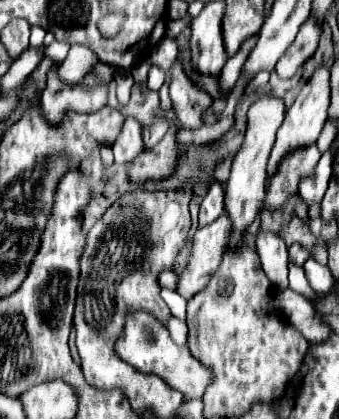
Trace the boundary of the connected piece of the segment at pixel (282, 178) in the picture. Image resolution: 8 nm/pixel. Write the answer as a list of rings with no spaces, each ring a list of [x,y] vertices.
[[[316,144],[308,148],[300,148],[300,152],[292,152],[292,156],[284,156],[280,160],[280,168],[276,168],[276,176],[268,182],[264,204],[270,208],[282,206],[290,196],[298,192],[298,184],[302,176],[310,176],[320,160],[320,152]]]

